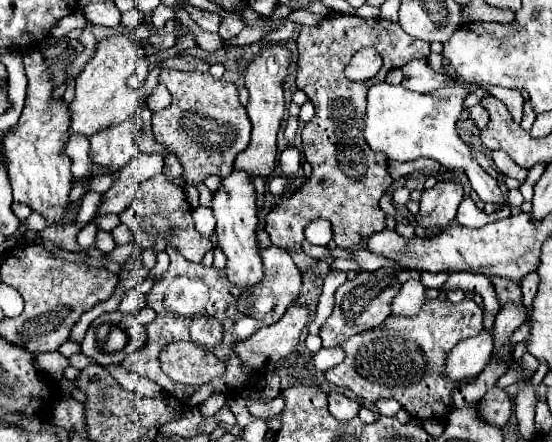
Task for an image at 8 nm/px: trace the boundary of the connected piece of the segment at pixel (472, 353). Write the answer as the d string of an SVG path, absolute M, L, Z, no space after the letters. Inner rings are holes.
M482 331L476 339L460 341L448 353L442 375L454 383L460 383L462 379L468 379L468 377L476 377L492 357L492 339L488 337L490 335Z

